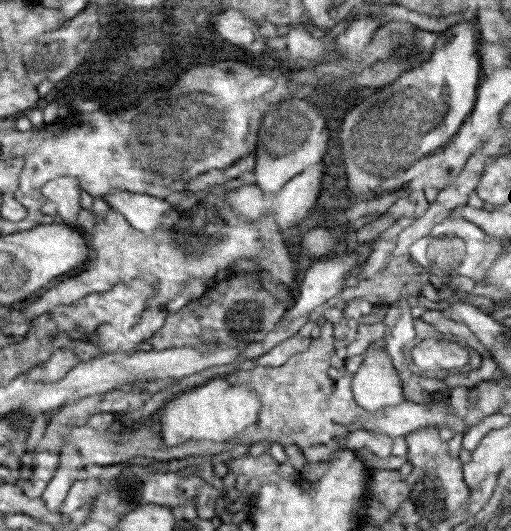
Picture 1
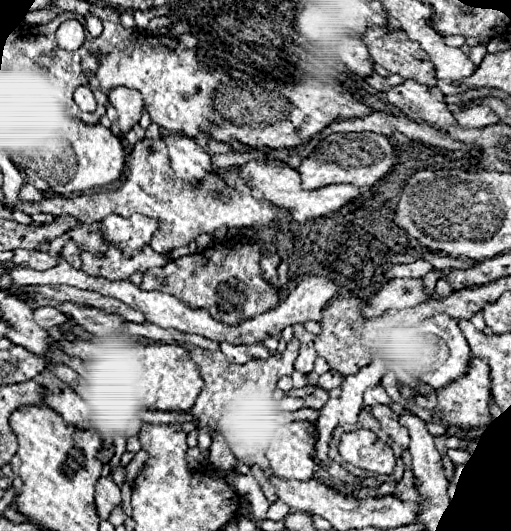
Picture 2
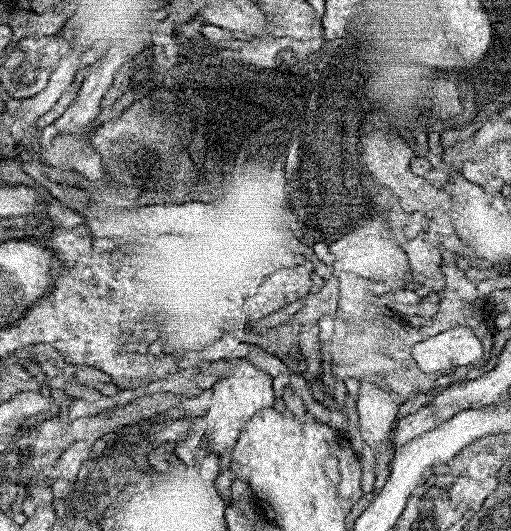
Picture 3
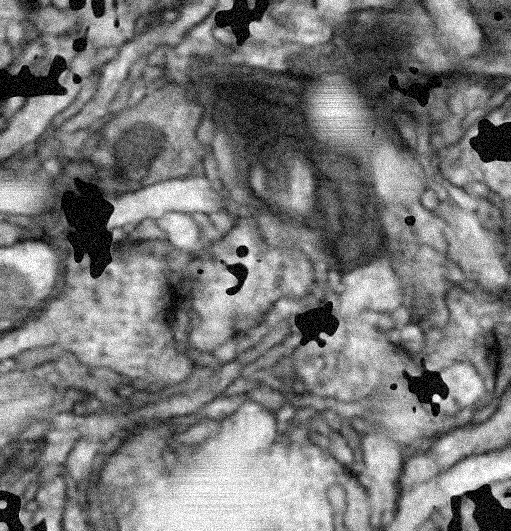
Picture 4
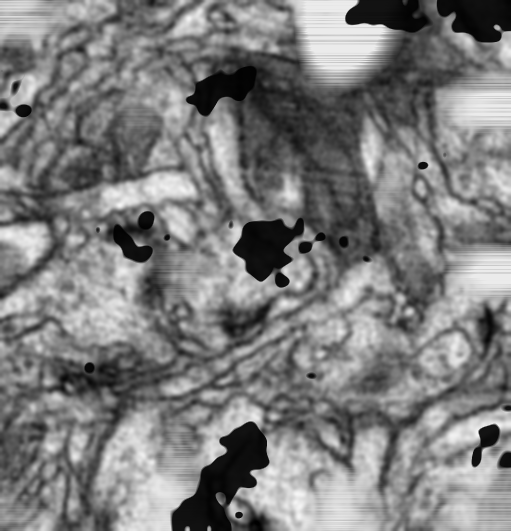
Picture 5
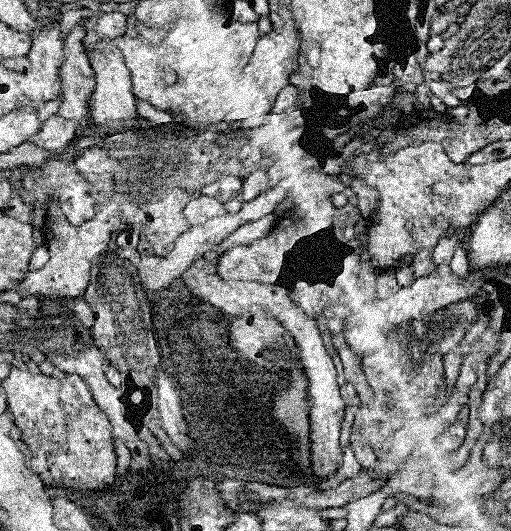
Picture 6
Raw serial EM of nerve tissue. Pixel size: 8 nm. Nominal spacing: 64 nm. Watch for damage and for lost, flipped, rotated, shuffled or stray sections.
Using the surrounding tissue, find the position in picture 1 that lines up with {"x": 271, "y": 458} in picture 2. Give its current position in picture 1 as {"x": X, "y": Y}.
{"x": 364, "y": 404}

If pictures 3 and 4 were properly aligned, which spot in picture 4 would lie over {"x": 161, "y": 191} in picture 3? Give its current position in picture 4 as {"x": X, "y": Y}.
{"x": 166, "y": 168}

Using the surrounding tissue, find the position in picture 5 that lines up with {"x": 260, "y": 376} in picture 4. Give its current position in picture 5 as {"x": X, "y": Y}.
{"x": 255, "y": 370}

